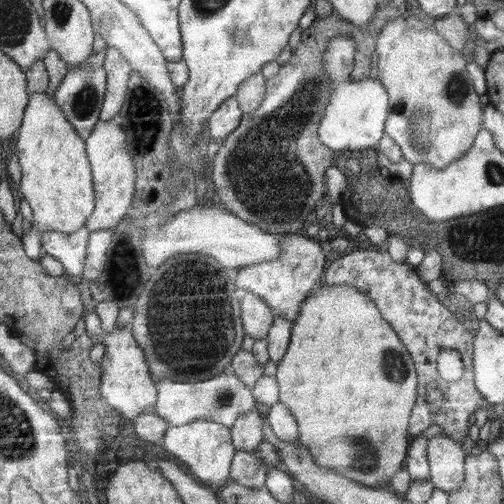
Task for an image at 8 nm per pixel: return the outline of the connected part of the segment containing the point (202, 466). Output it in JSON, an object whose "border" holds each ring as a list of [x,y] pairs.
{"border":[[[212,420],[193,421],[186,426],[171,426],[166,435],[163,450],[170,457],[180,459],[197,480],[202,480],[209,485],[216,484],[216,486],[224,487],[224,482],[228,480],[228,476],[231,476],[230,462],[237,450],[232,446],[233,440],[230,440],[230,431],[227,425]]]}

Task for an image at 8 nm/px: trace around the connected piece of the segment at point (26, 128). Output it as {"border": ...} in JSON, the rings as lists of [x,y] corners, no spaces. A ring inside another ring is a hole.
{"border":[[[48,92],[32,95],[17,142],[17,153],[20,155],[24,178],[21,183],[21,192],[26,196],[35,212],[35,222],[29,234],[23,236],[28,256],[40,261],[44,254],[42,231],[62,231],[74,233],[88,226],[88,219],[94,215],[97,207],[96,180],[92,162],[88,154],[87,140],[77,132],[75,125],[68,120],[67,113],[56,102],[55,97]]]}

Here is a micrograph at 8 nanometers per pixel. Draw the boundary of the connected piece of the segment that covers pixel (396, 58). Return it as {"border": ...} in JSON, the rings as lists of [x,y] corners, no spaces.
{"border":[[[413,14],[398,15],[394,19],[390,19],[386,24],[382,25],[378,37],[376,37],[376,52],[378,53],[378,72],[377,78],[382,82],[382,86],[388,92],[388,117],[386,117],[386,124],[384,125],[384,132],[394,143],[398,143],[401,148],[403,158],[412,164],[426,163],[435,166],[436,168],[446,168],[452,161],[458,160],[464,156],[483,127],[482,106],[480,105],[480,95],[476,94],[471,76],[467,71],[467,64],[470,60],[470,55],[463,53],[455,48],[452,48],[443,36],[440,36],[434,28]]]}

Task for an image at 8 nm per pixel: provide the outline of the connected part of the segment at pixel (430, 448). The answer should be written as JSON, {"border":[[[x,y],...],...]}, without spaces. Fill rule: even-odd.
{"border":[[[435,435],[426,445],[433,488],[450,493],[462,486],[465,458],[461,443],[446,435]]]}

